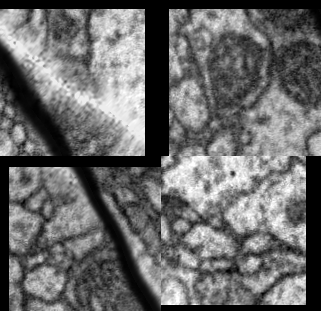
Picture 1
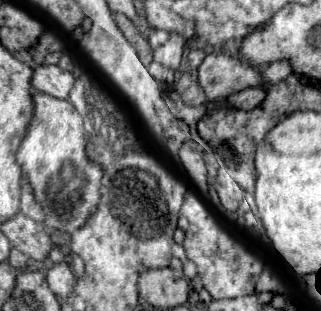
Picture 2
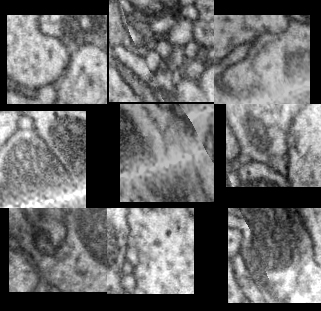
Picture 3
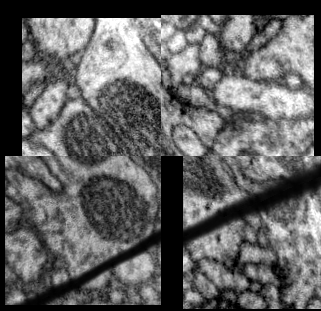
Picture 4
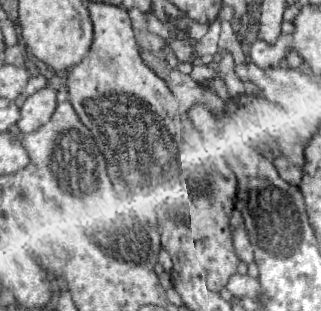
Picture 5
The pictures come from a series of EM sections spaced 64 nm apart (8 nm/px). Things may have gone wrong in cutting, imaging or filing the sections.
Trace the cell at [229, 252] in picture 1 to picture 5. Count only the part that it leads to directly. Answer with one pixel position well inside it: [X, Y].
[296, 91]

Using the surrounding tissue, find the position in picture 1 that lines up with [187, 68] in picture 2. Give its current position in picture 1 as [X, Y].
[179, 234]

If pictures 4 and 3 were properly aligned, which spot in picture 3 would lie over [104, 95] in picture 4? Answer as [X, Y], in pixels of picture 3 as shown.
[51, 129]

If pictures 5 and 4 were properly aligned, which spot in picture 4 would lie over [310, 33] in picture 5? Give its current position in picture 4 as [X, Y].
[303, 42]

